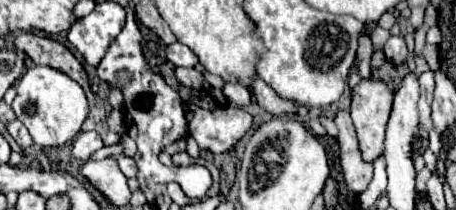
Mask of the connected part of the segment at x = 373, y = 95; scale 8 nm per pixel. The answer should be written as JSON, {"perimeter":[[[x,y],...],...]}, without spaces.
{"perimeter":[[[361,79],[351,99],[351,119],[365,161],[375,163],[383,153],[385,127],[393,107],[393,91],[383,81]]]}

